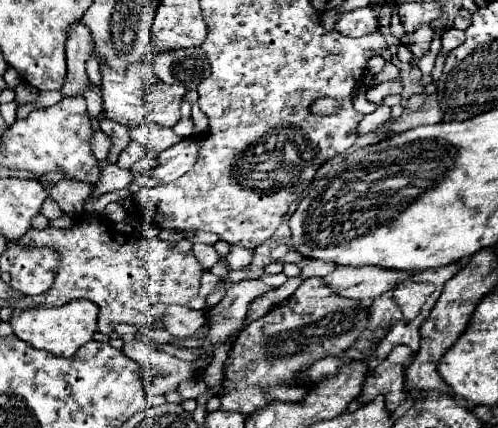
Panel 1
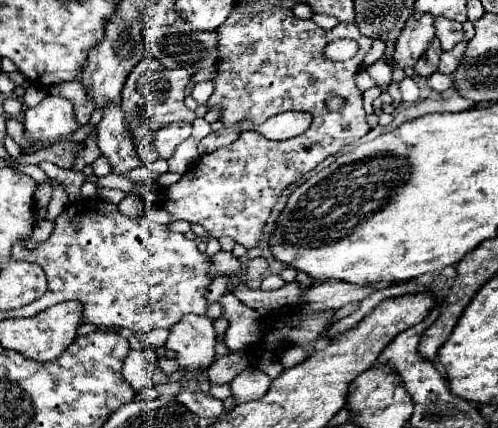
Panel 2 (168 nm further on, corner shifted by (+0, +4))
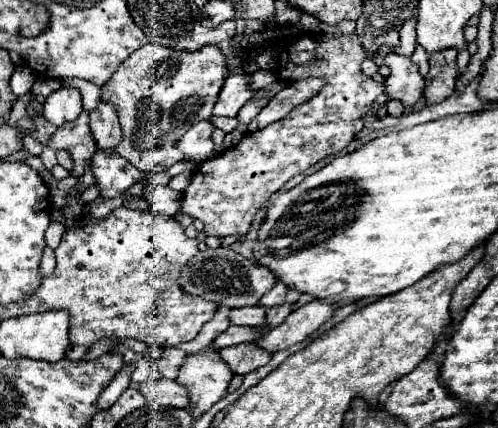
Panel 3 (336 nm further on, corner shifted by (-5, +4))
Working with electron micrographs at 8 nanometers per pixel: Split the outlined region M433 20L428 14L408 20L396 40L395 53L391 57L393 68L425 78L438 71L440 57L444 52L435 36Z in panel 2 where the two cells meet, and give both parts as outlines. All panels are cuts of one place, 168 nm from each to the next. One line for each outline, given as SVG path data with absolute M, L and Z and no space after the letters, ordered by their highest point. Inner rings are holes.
M428 14L408 20L396 40L395 53L391 57L393 68L411 72L412 67L428 51L436 37L433 20Z
M435 37L428 51L426 51L422 58L419 58L418 63L415 63L415 66L412 67L411 73L428 78L438 71L440 57L441 54L444 53L439 43L439 39Z

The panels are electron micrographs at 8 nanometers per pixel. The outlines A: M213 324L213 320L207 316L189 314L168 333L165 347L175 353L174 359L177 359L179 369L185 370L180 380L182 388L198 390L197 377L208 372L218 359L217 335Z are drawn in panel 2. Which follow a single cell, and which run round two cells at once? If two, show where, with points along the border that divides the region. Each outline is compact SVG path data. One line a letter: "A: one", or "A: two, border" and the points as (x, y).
A: one

